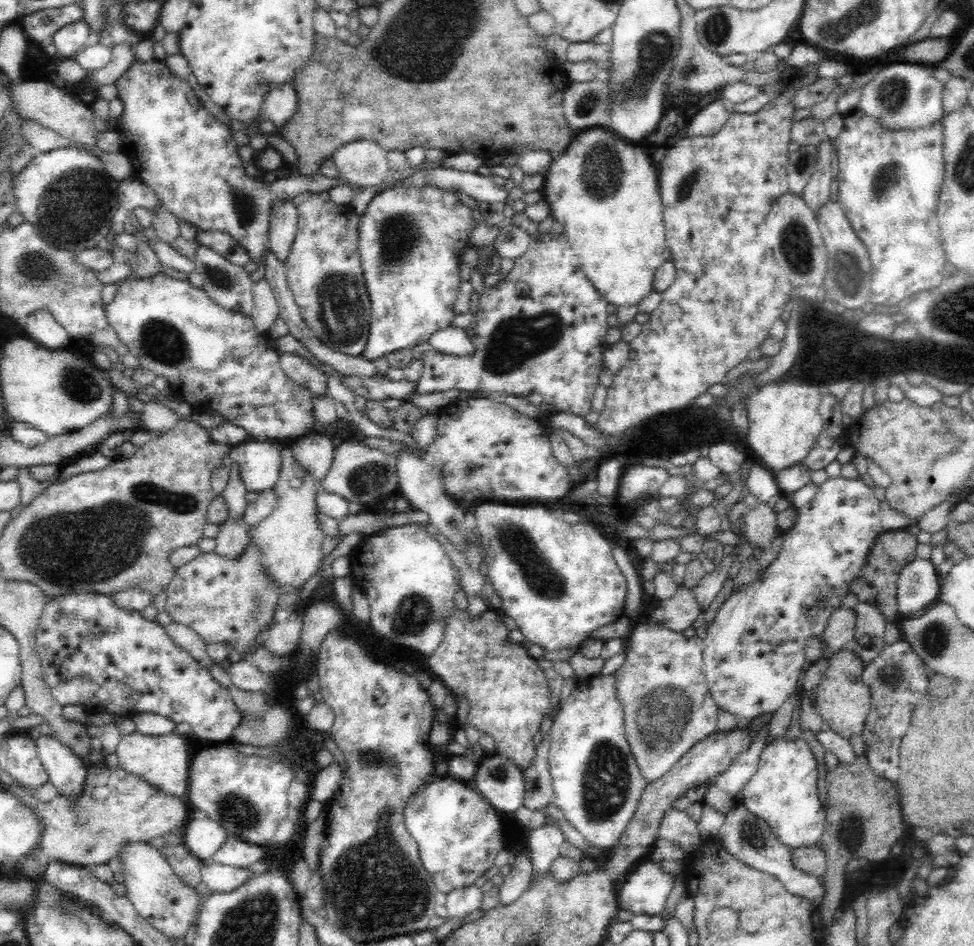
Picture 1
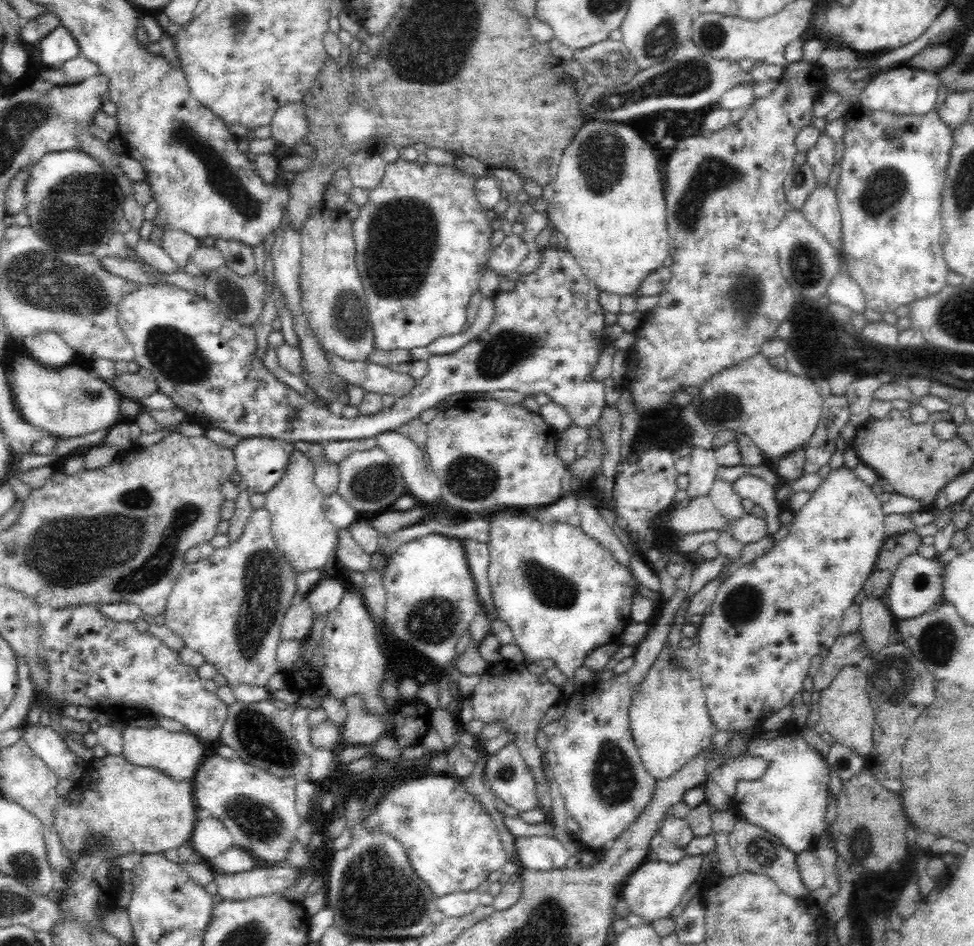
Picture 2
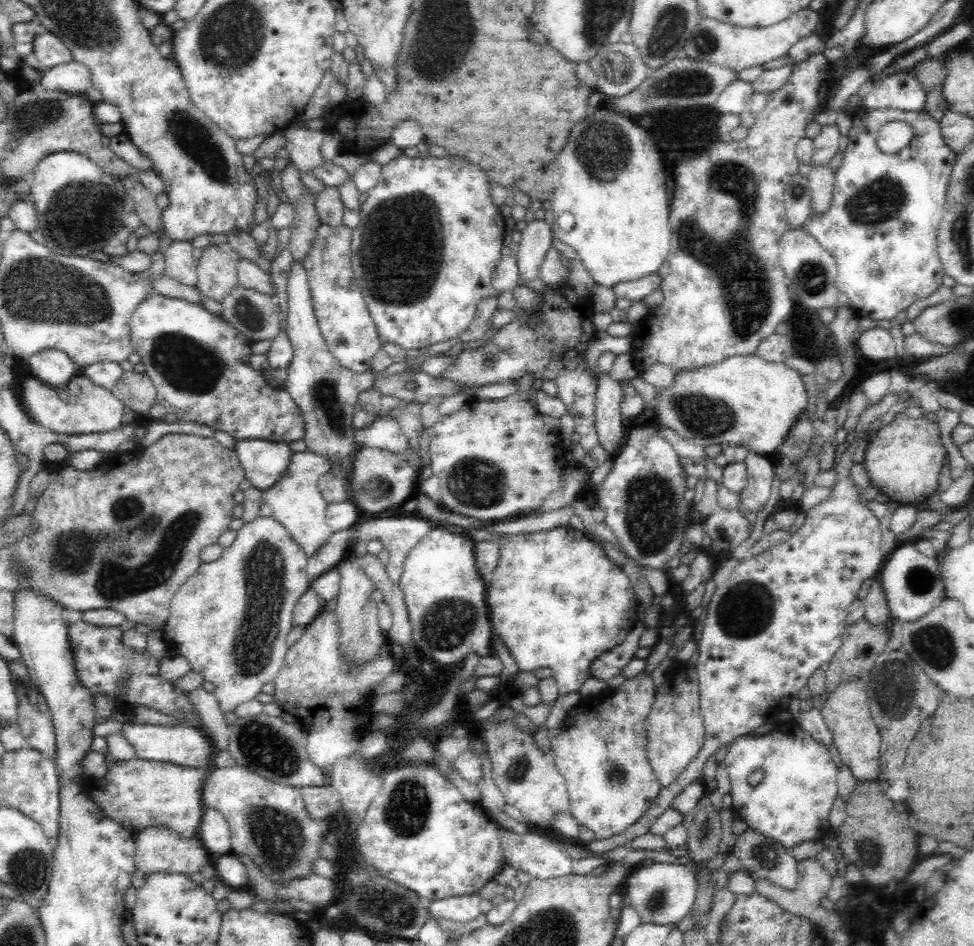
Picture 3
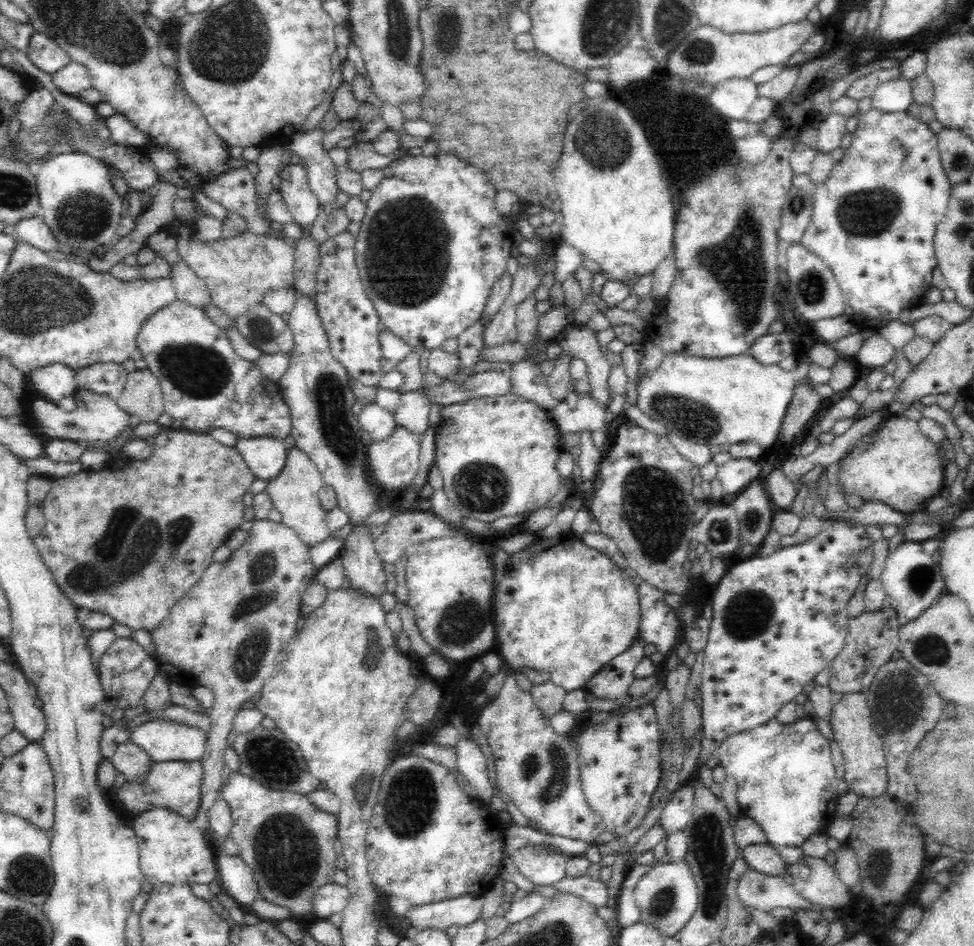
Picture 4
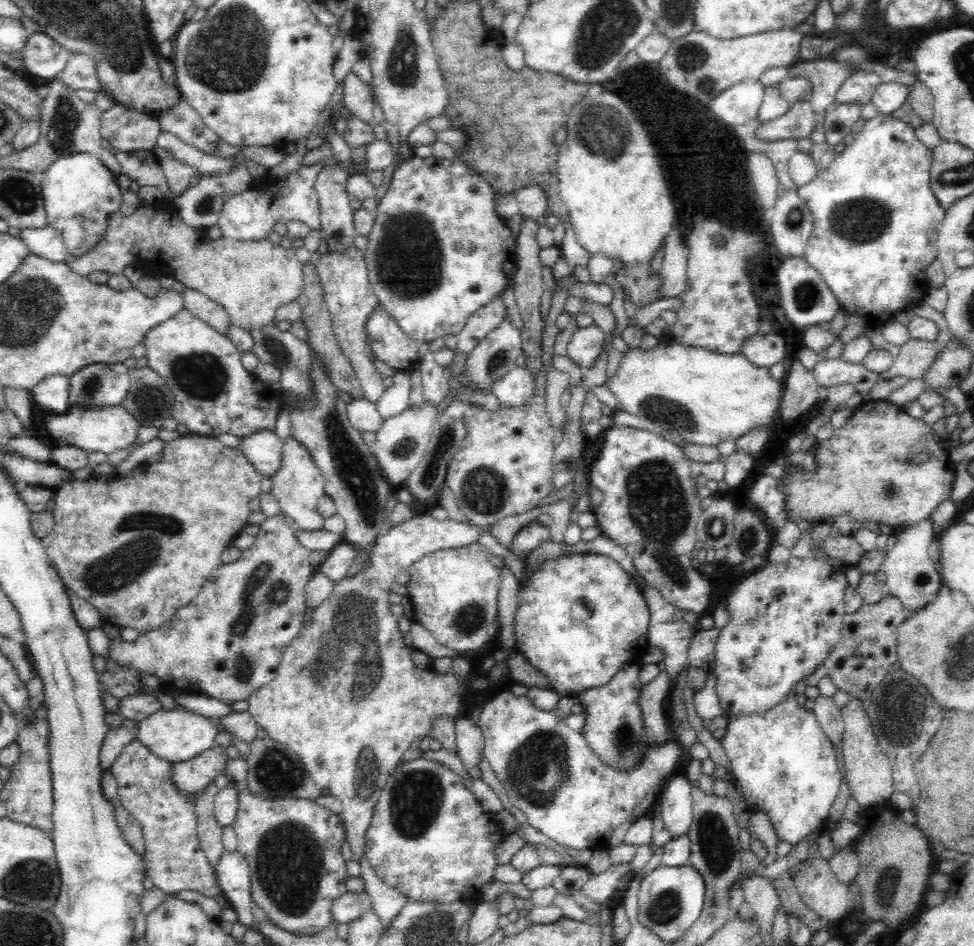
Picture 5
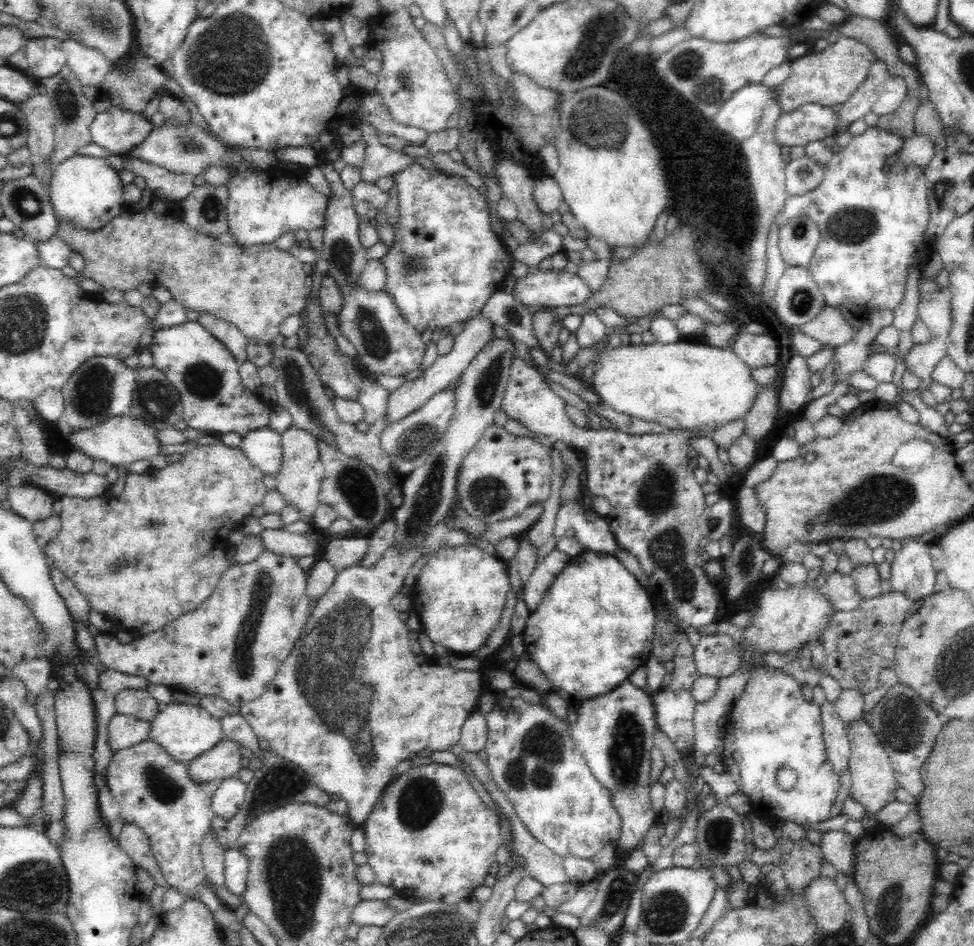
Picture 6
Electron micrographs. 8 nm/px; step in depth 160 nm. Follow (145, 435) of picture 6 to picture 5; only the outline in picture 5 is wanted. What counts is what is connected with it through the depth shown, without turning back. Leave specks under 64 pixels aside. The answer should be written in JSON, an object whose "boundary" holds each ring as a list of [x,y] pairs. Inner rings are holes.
{"boundary":[[[122,405],[120,406],[98,406],[98,408],[76,408],[70,407],[64,414],[54,414],[54,412],[47,411],[46,418],[43,418],[44,426],[49,434],[56,440],[57,443],[63,443],[66,445],[74,445],[87,452],[104,452],[104,454],[110,454],[132,446],[136,442],[136,435],[138,427],[141,426],[140,421],[130,414]]]}

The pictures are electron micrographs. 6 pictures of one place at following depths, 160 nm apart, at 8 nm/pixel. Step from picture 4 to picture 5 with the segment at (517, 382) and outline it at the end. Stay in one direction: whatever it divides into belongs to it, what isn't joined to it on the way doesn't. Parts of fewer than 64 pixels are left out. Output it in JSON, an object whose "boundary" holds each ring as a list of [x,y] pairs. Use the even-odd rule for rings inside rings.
{"boundary":[[[524,217],[521,222],[521,228],[518,236],[516,237],[516,248],[514,249],[516,260],[516,273],[512,277],[515,279],[514,297],[516,297],[516,305],[518,306],[524,326],[520,330],[520,339],[522,339],[522,354],[527,358],[524,367],[534,375],[544,368],[542,365],[541,348],[542,348],[542,329],[543,322],[540,313],[540,298],[545,291],[544,282],[542,281],[542,268],[544,265],[540,262],[539,252],[540,245],[536,240],[536,234],[538,230],[538,222],[534,219]]]}

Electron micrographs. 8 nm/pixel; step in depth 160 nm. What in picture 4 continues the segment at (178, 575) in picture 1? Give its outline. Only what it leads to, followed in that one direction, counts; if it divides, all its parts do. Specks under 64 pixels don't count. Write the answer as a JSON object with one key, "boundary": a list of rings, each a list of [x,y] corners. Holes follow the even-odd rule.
{"boundary":[[[253,520],[252,529],[241,548],[234,550],[230,559],[213,561],[195,586],[192,586],[176,602],[169,615],[158,628],[150,631],[154,639],[154,661],[157,672],[169,675],[171,682],[193,687],[208,687],[214,693],[214,706],[206,710],[210,728],[206,733],[206,750],[201,761],[204,769],[198,810],[191,820],[207,840],[212,842],[212,831],[208,825],[208,810],[220,798],[225,766],[224,748],[226,739],[233,728],[234,715],[243,702],[250,701],[254,694],[261,692],[266,681],[272,678],[285,660],[286,648],[295,636],[300,616],[300,602],[308,586],[315,581],[314,565],[309,554],[310,548],[298,537],[294,529],[270,520]]]}

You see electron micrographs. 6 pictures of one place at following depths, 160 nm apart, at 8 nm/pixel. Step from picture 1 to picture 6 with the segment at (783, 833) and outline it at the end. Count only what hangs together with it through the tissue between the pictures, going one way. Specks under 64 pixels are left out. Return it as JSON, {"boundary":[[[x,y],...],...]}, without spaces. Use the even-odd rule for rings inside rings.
{"boundary":[[[754,669],[751,673],[750,680],[746,683],[745,689],[742,694],[734,701],[733,707],[730,710],[730,720],[728,724],[724,727],[723,733],[723,747],[724,752],[722,756],[722,762],[725,764],[725,770],[731,774],[733,780],[737,783],[740,792],[744,793],[750,800],[752,804],[762,805],[764,808],[765,817],[774,817],[776,820],[780,819],[782,821],[791,820],[796,822],[796,824],[814,824],[814,822],[822,822],[830,818],[830,810],[834,806],[834,800],[838,796],[838,791],[840,788],[840,776],[838,776],[834,769],[828,766],[827,760],[827,748],[825,747],[825,742],[823,739],[823,722],[821,717],[820,705],[817,705],[813,701],[808,701],[804,698],[803,691],[801,690],[800,684],[788,673],[780,669]],[[780,768],[792,768],[796,770],[797,781],[793,788],[790,790],[783,790],[778,781],[776,781],[776,773]]]}

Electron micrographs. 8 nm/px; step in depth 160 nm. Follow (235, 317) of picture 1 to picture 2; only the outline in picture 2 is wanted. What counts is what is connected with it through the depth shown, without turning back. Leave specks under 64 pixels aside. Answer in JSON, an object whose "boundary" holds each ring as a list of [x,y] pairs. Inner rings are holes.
{"boundary":[[[551,244],[550,246],[544,246],[539,248],[542,251],[542,262],[540,266],[532,272],[532,274],[521,274],[520,278],[515,281],[515,287],[511,291],[500,291],[498,296],[494,298],[495,305],[495,318],[492,320],[492,324],[480,332],[476,339],[470,340],[461,346],[458,350],[451,352],[450,354],[436,354],[430,355],[427,358],[428,368],[426,374],[416,382],[416,386],[402,398],[396,398],[396,402],[392,404],[391,407],[384,407],[380,412],[376,414],[369,415],[358,415],[354,418],[346,418],[342,415],[335,415],[328,411],[326,406],[317,404],[316,402],[310,401],[305,396],[302,396],[299,392],[296,392],[292,386],[288,385],[286,382],[280,382],[270,371],[264,366],[262,360],[260,360],[255,354],[257,353],[257,338],[256,331],[252,326],[242,326],[236,321],[228,318],[226,314],[218,307],[215,302],[210,302],[205,296],[198,296],[193,292],[188,292],[183,288],[178,288],[172,284],[150,284],[146,286],[140,286],[132,293],[125,294],[122,300],[118,302],[118,326],[122,329],[122,332],[126,335],[127,341],[133,346],[135,352],[135,360],[140,367],[147,368],[152,372],[155,383],[157,384],[157,390],[166,394],[172,398],[175,406],[186,413],[186,421],[191,423],[199,423],[204,426],[205,429],[209,428],[221,428],[230,434],[235,434],[236,436],[246,437],[266,437],[273,439],[280,439],[286,442],[295,443],[298,440],[304,440],[306,442],[319,442],[324,441],[334,441],[334,440],[362,440],[362,438],[372,438],[376,435],[382,434],[386,431],[396,431],[398,426],[402,426],[405,422],[412,420],[419,416],[424,410],[428,408],[436,407],[446,396],[451,394],[458,394],[458,392],[468,393],[486,393],[494,392],[494,390],[516,390],[524,396],[531,394],[536,394],[539,392],[544,392],[550,397],[550,401],[556,402],[560,406],[566,409],[569,414],[571,421],[576,424],[576,426],[582,426],[584,428],[590,429],[599,420],[599,416],[603,411],[603,407],[609,402],[606,400],[606,391],[603,381],[596,379],[590,379],[590,372],[594,370],[596,363],[598,362],[601,350],[608,346],[609,342],[605,336],[606,321],[604,321],[604,314],[606,311],[602,309],[598,300],[598,293],[601,291],[593,282],[590,282],[582,267],[576,262],[572,253],[567,249],[562,248],[559,244]]]}

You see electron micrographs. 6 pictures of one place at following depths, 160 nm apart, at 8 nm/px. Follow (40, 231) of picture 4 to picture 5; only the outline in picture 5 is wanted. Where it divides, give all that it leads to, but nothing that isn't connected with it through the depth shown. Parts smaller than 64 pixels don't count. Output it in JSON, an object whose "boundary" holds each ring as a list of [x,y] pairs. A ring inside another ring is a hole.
{"boundary":[[[50,225],[44,228],[26,228],[21,230],[19,237],[32,254],[37,254],[52,262],[65,262],[68,256],[60,231]]]}

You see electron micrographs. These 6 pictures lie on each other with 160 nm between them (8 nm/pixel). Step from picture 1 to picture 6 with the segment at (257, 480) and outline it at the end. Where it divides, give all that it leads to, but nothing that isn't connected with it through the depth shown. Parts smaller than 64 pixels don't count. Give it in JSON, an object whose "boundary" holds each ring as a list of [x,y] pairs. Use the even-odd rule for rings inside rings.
{"boundary":[[[265,426],[242,437],[241,449],[248,460],[264,474],[274,476],[283,461],[281,434]]]}

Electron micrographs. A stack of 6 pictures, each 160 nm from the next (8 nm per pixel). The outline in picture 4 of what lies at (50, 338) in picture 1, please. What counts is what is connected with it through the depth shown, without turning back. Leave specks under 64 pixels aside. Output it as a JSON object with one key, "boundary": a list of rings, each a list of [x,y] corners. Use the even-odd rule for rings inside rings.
{"boundary":[[[61,362],[37,368],[29,376],[38,394],[54,404],[57,404],[63,396],[74,396],[77,390],[75,371]]]}

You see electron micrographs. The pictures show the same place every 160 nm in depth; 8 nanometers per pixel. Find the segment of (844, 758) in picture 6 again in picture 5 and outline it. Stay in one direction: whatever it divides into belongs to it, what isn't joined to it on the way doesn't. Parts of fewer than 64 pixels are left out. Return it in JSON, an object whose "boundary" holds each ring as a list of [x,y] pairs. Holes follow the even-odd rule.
{"boundary":[[[822,695],[814,698],[813,712],[833,748],[840,748],[842,734],[844,734],[844,721],[841,709],[836,706],[833,698]]]}

